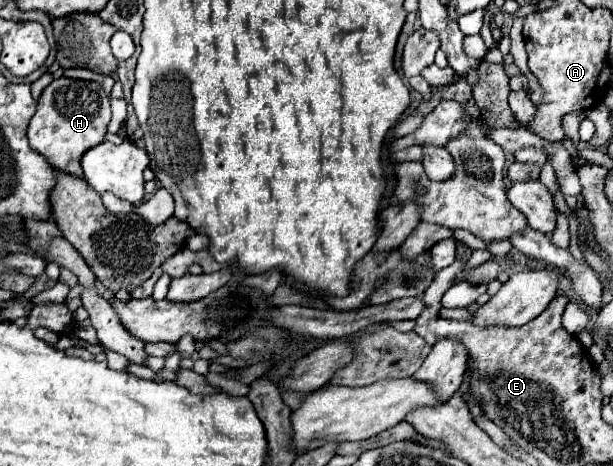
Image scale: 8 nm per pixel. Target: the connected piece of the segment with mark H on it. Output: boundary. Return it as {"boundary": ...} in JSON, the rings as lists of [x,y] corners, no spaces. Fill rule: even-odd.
{"boundary":[[[59,77],[39,97],[37,113],[29,123],[29,145],[47,157],[49,165],[57,171],[69,173],[73,177],[83,177],[81,157],[87,149],[103,143],[107,125],[111,121],[109,97],[97,81],[77,81]]]}

